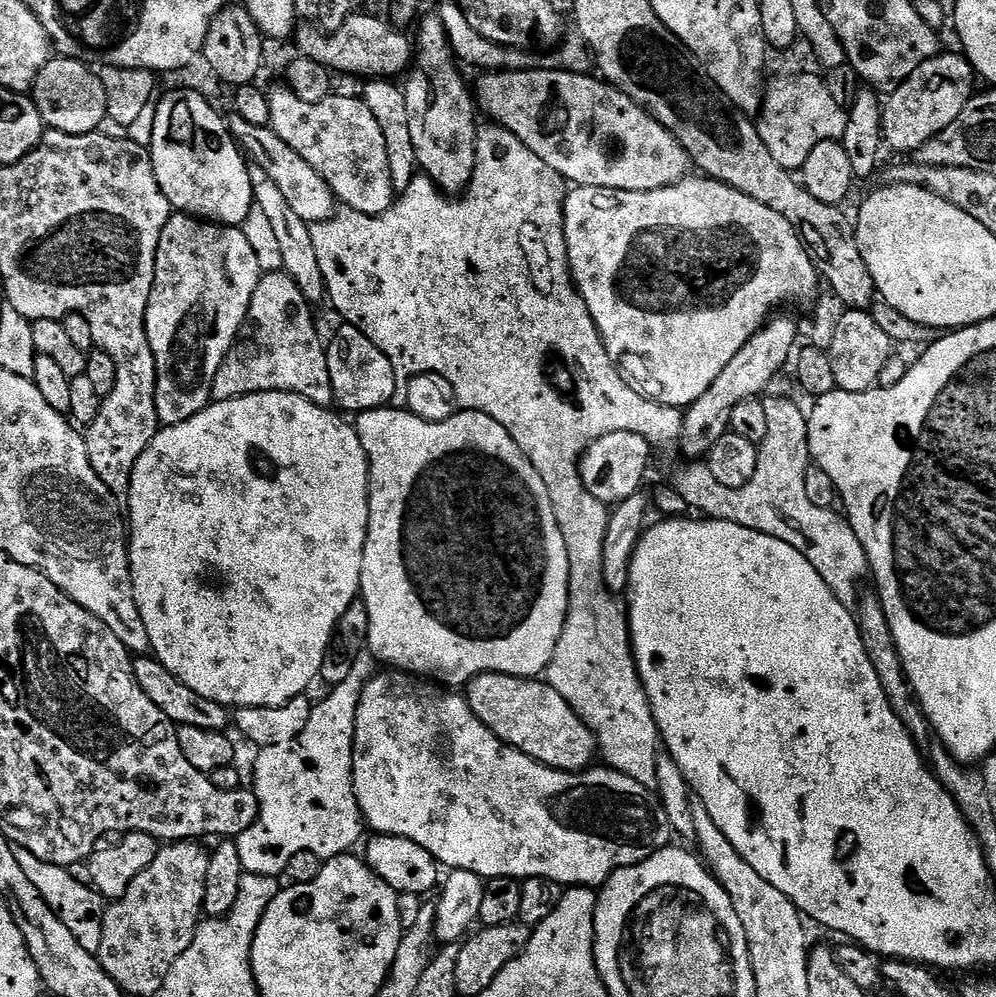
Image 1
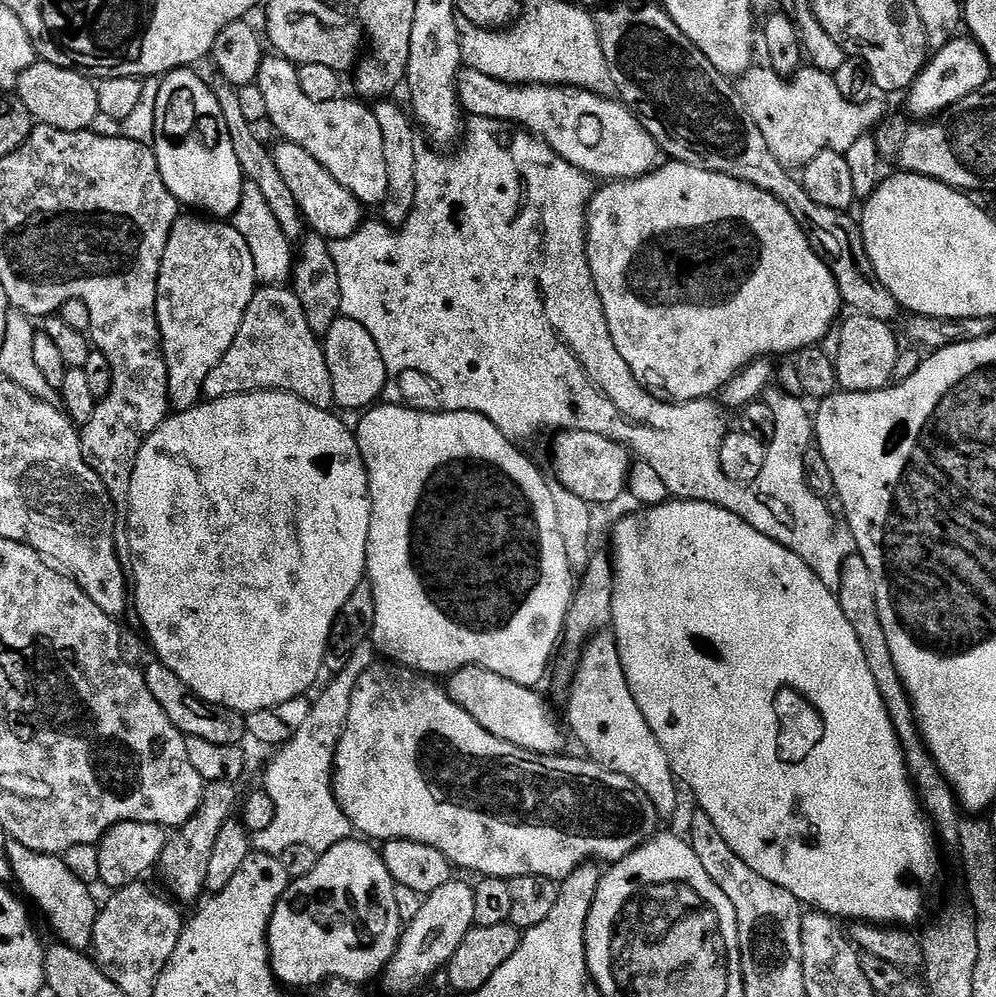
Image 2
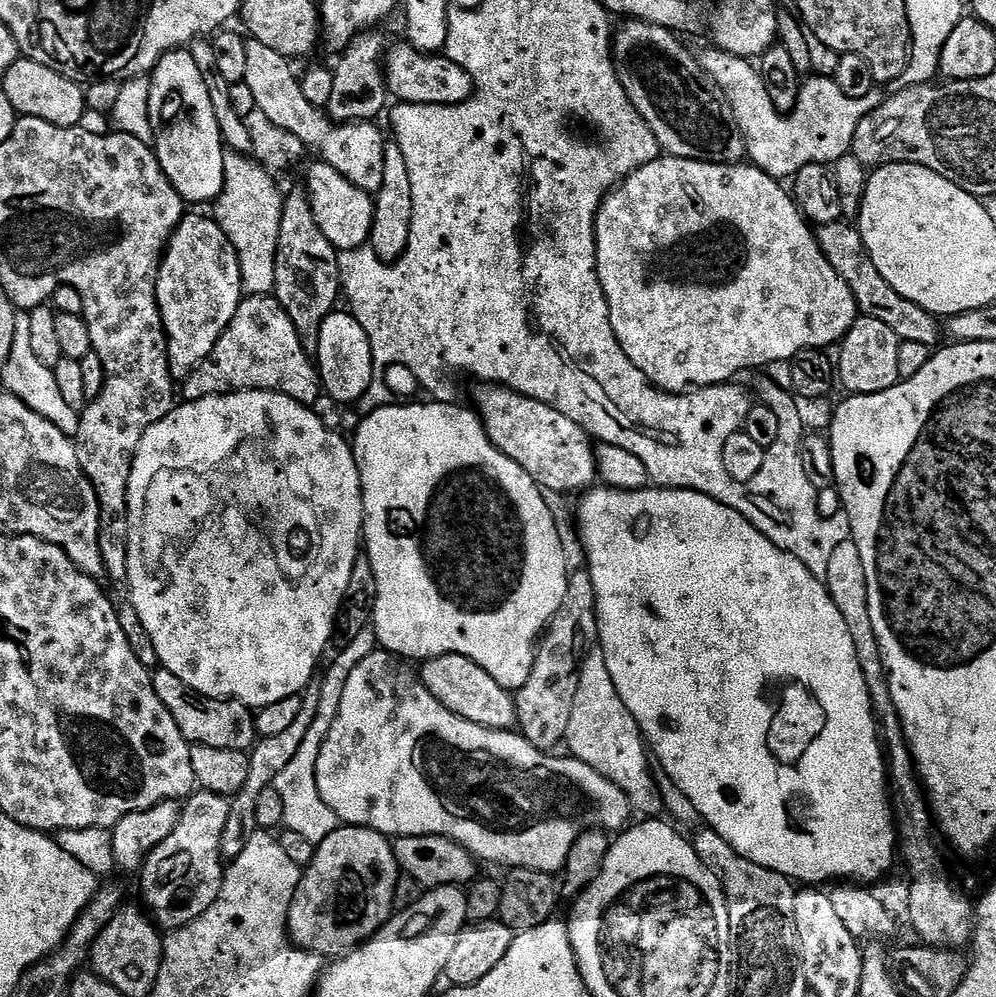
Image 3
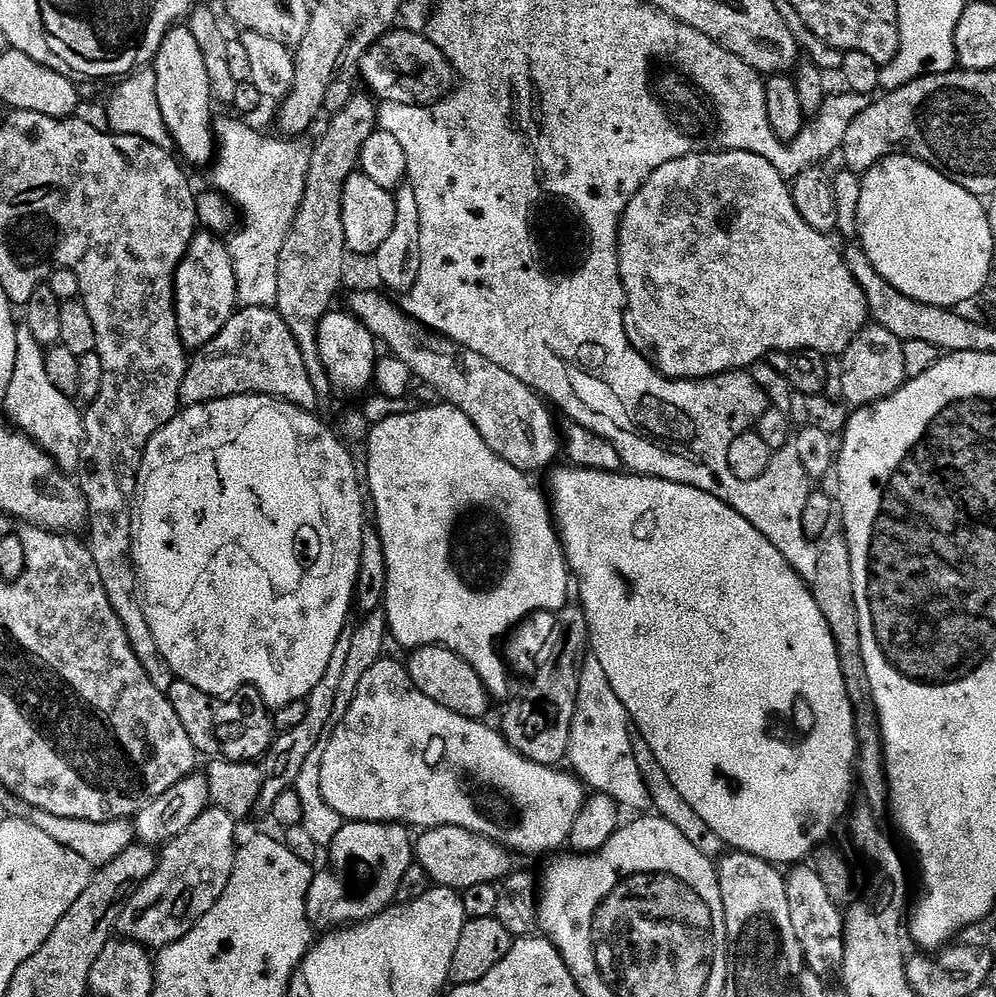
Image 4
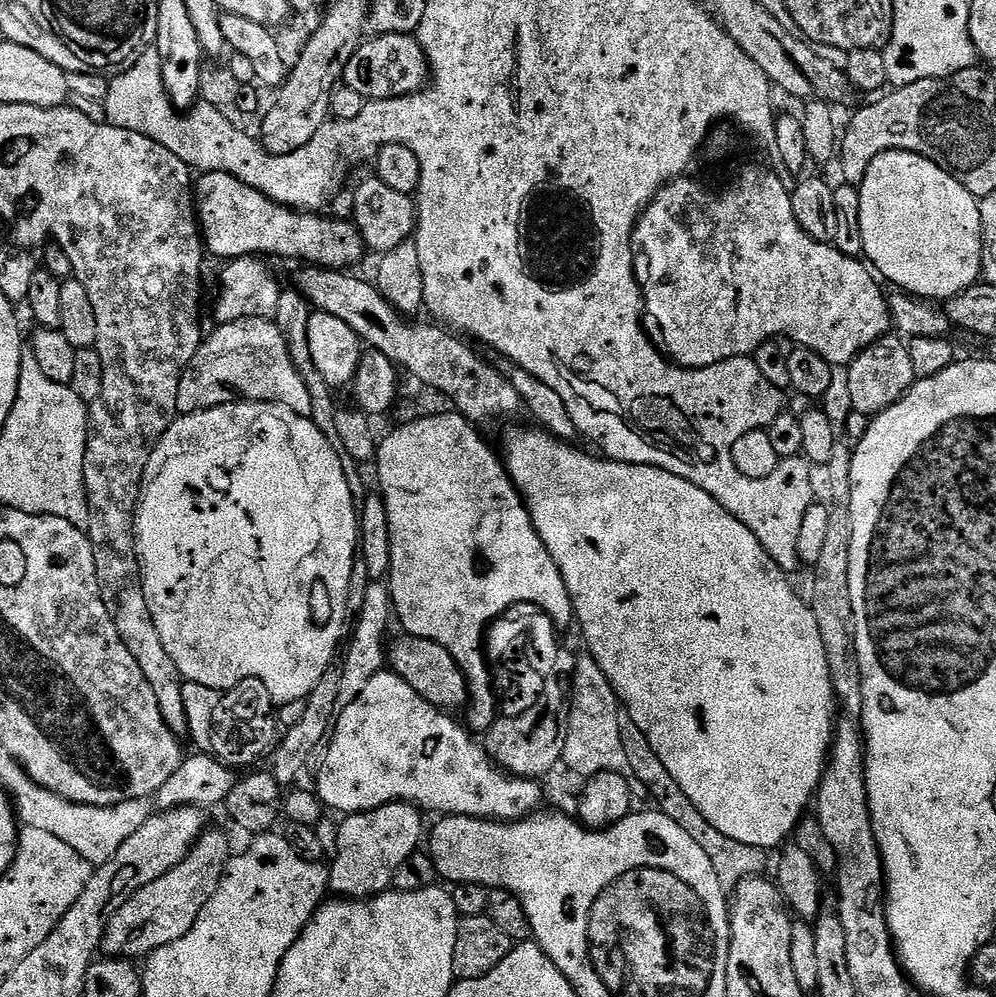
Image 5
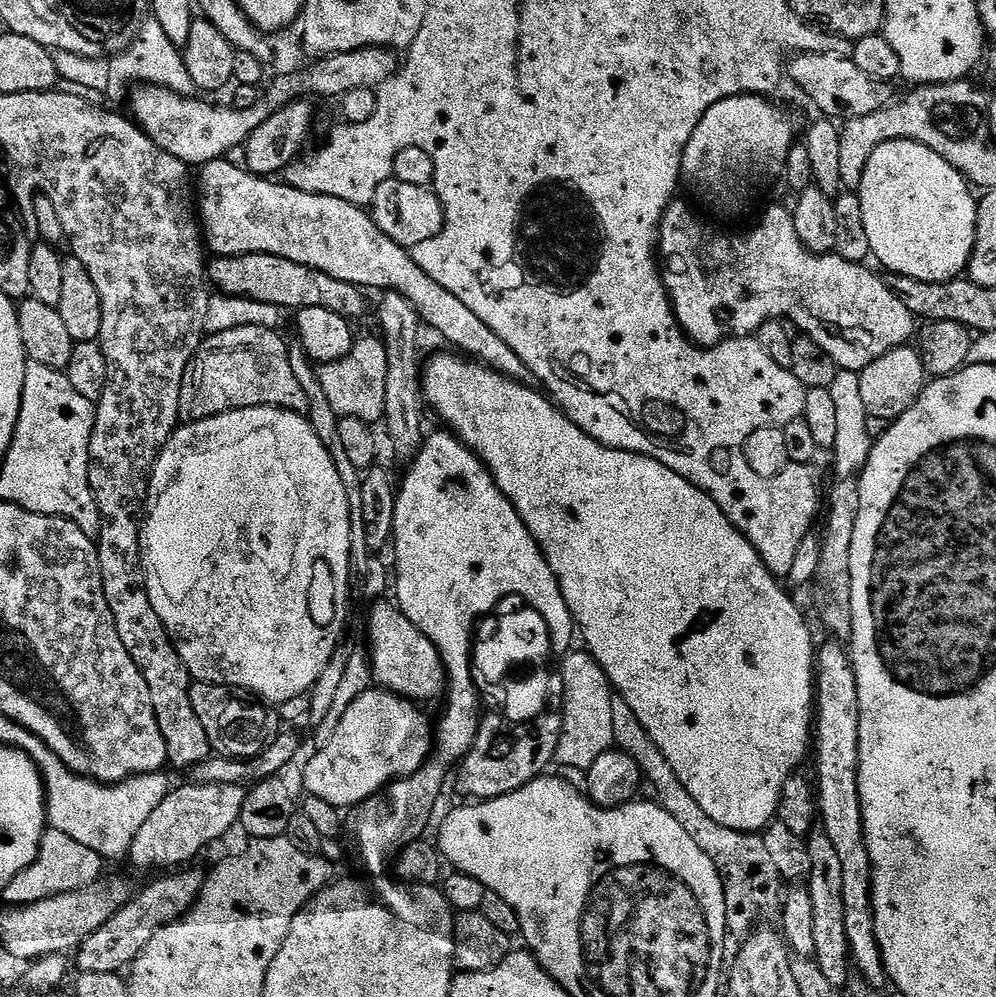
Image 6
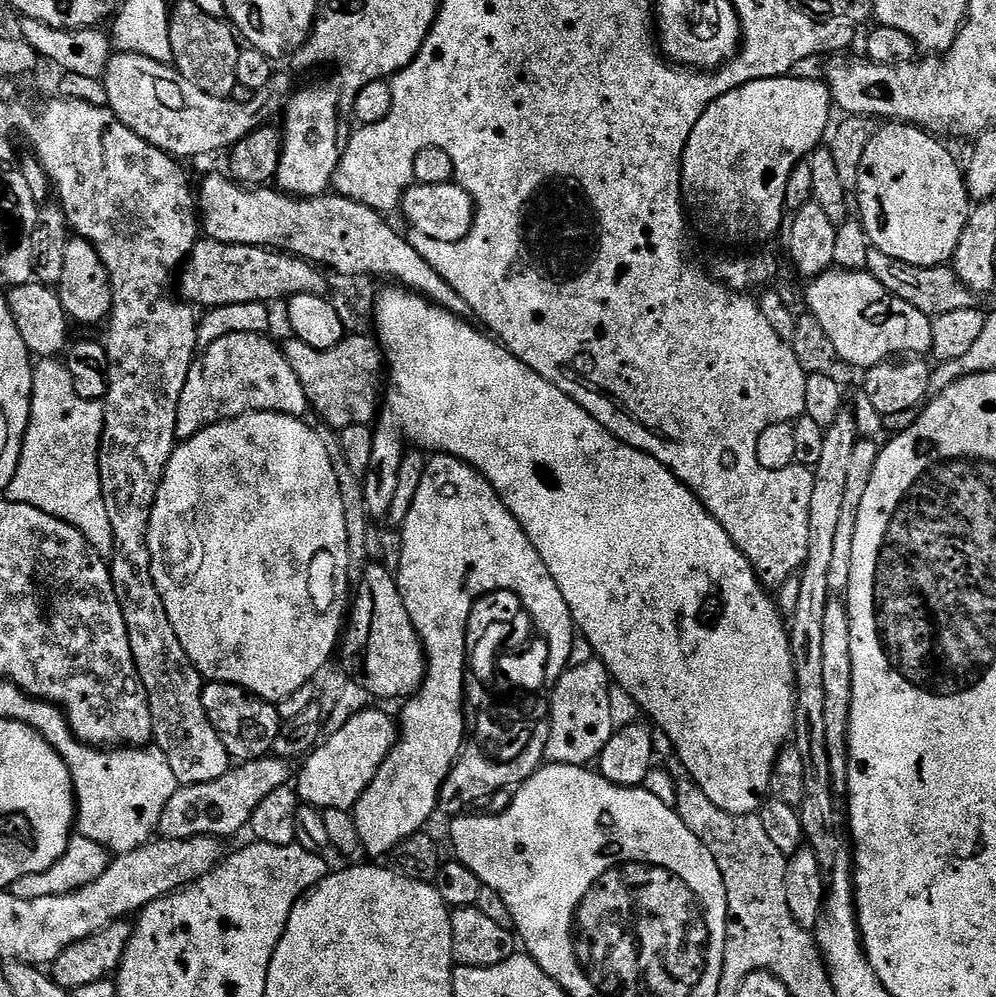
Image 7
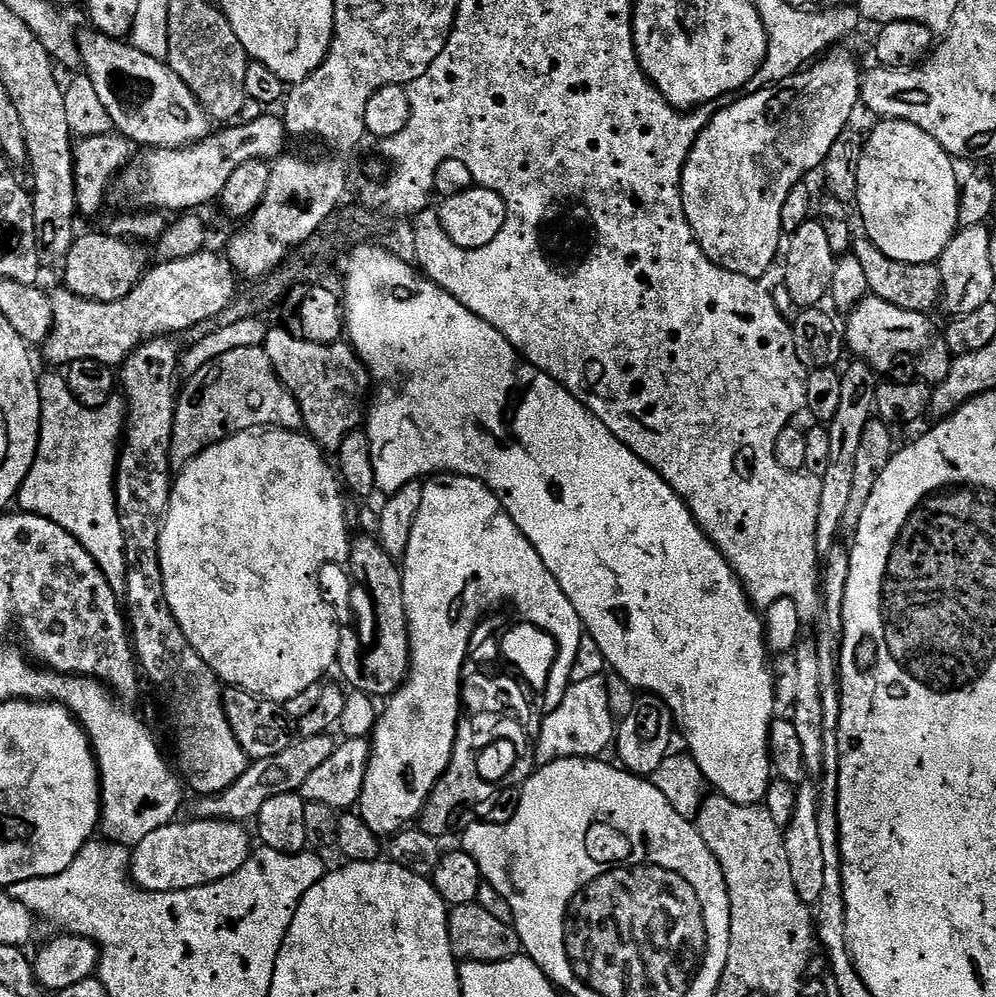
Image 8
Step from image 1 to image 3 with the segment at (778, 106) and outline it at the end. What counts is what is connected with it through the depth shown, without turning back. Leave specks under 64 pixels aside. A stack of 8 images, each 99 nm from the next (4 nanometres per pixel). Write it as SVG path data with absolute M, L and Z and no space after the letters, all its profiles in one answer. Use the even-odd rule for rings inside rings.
M717 48L709 49L699 55L700 63L727 94L756 167L777 178L795 177L811 164L832 166L849 155L858 126L886 99L885 91L876 86L866 96L854 99L842 92L833 77L813 75L801 83L795 110L783 113L772 101L767 77L753 61Z

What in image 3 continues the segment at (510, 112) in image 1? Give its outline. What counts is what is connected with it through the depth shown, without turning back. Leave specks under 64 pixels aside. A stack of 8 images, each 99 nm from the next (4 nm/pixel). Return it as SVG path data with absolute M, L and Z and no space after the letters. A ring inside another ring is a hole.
M401 42L393 52L391 49L386 75L391 95L405 104L461 104L472 99L477 91L473 76L459 60L451 60L447 54L420 52L407 42Z

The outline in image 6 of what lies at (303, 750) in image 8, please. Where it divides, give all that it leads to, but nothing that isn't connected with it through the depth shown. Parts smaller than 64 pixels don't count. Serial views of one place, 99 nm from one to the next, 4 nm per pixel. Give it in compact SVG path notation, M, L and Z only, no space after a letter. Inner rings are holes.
M187 782L181 788L173 787L168 796L154 809L154 814L147 818L139 830L137 837L127 852L127 859L132 859L136 868L164 868L160 870L176 870L187 865L207 844L220 840L233 827L239 825L242 806L248 793L243 784L198 784Z

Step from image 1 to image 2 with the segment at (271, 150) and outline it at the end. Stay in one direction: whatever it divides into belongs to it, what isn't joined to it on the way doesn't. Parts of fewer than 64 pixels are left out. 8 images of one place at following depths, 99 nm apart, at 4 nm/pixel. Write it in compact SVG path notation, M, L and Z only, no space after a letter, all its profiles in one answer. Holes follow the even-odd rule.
M280 142L280 145L274 148L272 157L290 189L290 194L294 194L294 202L298 202L300 214L304 217L307 227L315 235L334 241L344 239L359 230L362 223L360 201L354 198L350 190L346 190L346 186L342 186L332 177L330 170L326 170L326 166L322 166L322 162L314 158L314 154L302 150L302 146L297 144Z

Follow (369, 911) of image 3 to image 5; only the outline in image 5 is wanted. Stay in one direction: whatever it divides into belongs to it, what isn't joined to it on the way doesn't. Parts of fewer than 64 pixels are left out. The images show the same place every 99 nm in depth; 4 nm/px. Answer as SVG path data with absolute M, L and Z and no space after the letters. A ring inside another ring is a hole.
M403 802L345 815L338 824L338 848L330 861L331 891L337 897L354 900L367 900L369 896L379 896L389 891L398 866L418 851L425 839L426 824L424 828L423 818L421 809Z

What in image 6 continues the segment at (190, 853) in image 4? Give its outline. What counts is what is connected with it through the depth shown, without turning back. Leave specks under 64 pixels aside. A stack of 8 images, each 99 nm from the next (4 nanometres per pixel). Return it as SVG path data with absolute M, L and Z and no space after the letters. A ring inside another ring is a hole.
M191 868L177 871L175 874L161 875L164 876L161 880L146 885L141 892L139 889L128 903L122 905L101 928L94 930L94 934L90 934L90 938L86 938L80 947L75 949L75 967L77 964L80 972L90 974L123 973L135 962L138 954L146 950L146 942L154 938L157 930L183 916L200 897L206 876L198 869ZM188 870L189 872L184 872Z

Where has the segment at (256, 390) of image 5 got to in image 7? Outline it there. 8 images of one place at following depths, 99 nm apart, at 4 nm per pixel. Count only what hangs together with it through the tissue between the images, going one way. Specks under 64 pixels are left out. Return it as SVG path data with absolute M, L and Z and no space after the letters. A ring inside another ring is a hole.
M235 332L218 338L209 348L203 349L202 355L192 365L182 398L178 402L177 437L196 436L211 424L218 424L221 420L239 420L241 416L249 416L252 412L277 412L301 418L309 415L310 405L302 390L302 382L298 382L298 374L290 370L290 362L284 357L283 347L268 338L258 332Z

